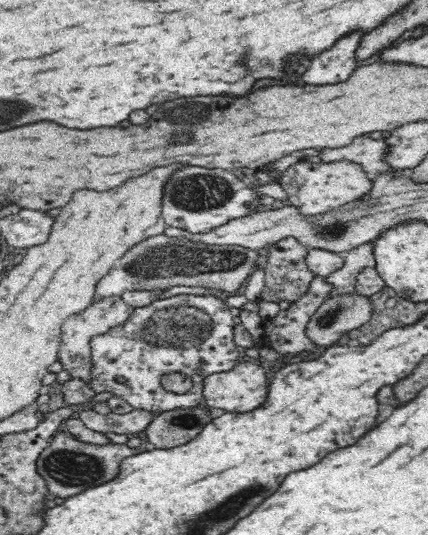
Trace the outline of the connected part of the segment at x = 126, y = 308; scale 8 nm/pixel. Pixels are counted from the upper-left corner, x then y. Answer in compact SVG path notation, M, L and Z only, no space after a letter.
M122 296L101 298L92 303L81 313L69 316L62 325L60 348L57 360L61 362L62 369L67 370L71 377L78 377L88 385L91 373L90 341L93 336L104 334L112 327L121 325L127 321L133 309L123 300Z

